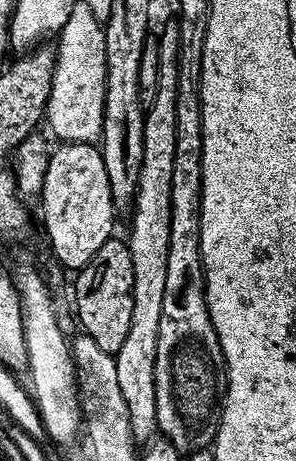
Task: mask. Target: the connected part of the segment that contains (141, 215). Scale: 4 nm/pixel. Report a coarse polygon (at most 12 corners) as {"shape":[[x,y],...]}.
{"shape":[[179,29],[159,35],[128,212],[131,329],[115,356],[134,440],[157,431]]}

